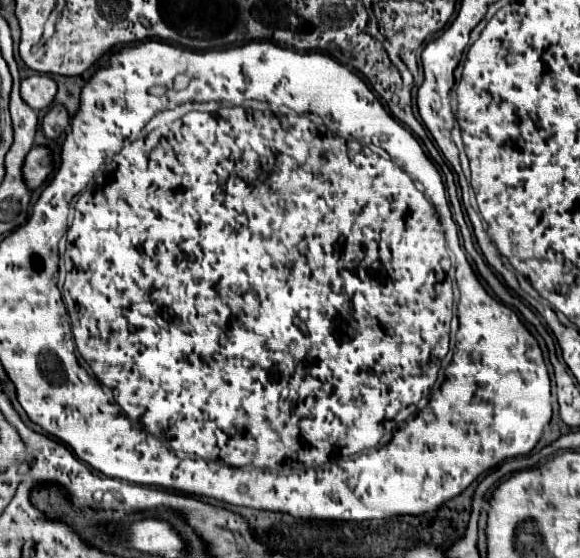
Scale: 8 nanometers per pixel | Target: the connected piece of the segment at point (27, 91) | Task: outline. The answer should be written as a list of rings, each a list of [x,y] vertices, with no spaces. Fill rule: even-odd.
[[[31,75],[21,81],[21,97],[33,107],[33,109],[45,109],[53,103],[57,93],[57,83],[49,75]]]

